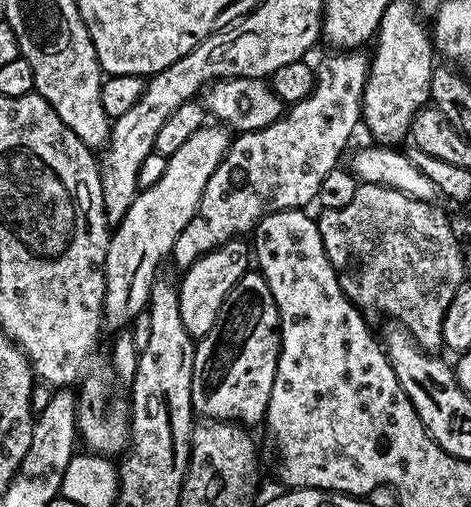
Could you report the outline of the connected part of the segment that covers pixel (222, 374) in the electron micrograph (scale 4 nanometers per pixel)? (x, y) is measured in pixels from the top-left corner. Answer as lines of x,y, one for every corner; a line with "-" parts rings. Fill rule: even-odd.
248,272
228,292
212,332
197,339
192,368
192,404
195,415
206,420
232,422
247,428
261,423
266,416
268,400
278,367
278,353
282,350
282,336
278,325
278,305
260,272

